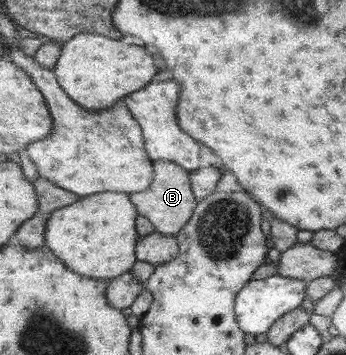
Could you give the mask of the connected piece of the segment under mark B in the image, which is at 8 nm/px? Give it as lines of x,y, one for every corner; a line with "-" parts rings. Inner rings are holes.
154,161
154,181
146,192
132,194
134,204
140,216
153,222
155,230
162,234
177,236
193,217
198,200
191,183
191,172
179,166
177,162

